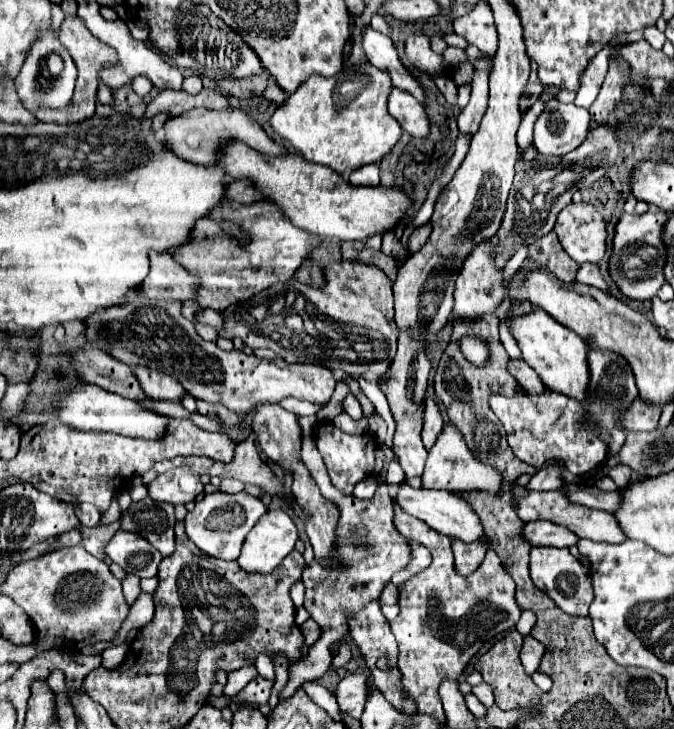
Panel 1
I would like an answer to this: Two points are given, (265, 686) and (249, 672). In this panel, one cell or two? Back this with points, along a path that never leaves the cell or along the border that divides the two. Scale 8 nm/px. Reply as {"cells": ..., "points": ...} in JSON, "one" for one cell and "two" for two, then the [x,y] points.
{"cells":"two","points":[[225,697],[236,697],[247,686],[247,683],[249,683],[251,679],[254,679],[258,676]]}

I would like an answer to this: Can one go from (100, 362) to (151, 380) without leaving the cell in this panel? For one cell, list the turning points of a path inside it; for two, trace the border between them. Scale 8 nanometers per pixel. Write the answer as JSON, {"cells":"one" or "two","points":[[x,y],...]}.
{"cells":"two","points":[[132,368],[135,377],[137,377],[138,382],[140,383],[141,389],[144,391],[144,394],[146,395],[146,398]]}

